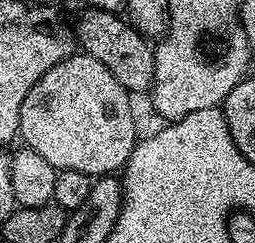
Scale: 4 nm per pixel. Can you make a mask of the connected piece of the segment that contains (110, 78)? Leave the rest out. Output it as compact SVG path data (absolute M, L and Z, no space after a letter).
M84 54L66 56L51 66L51 70L47 70L47 74L43 74L43 78L31 86L27 98L23 98L20 139L25 139L24 147L35 150L35 154L40 154L51 167L58 170L79 170L94 178L120 173L139 139L132 125L129 95L115 74L103 66L103 62Z

